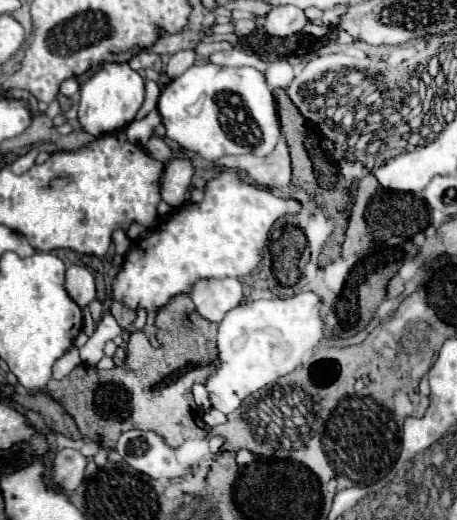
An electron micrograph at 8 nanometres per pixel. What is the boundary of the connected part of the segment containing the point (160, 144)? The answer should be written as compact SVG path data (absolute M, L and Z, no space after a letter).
M151 136L151 140L145 146L145 152L149 156L153 156L155 160L161 160L163 164L167 164L171 160L171 150L169 150L169 146L159 136Z

